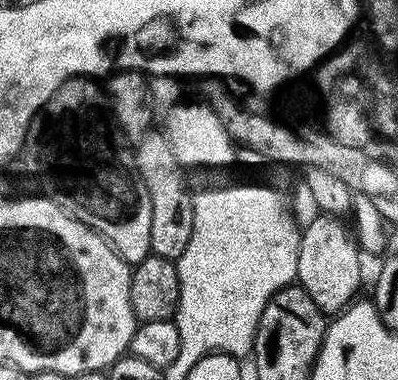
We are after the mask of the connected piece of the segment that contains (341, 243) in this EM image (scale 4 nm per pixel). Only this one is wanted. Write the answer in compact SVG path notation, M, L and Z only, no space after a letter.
M317 215L317 218L301 229L298 273L296 284L311 297L321 313L336 315L358 300L361 289L361 259L354 230L344 225L337 215Z

